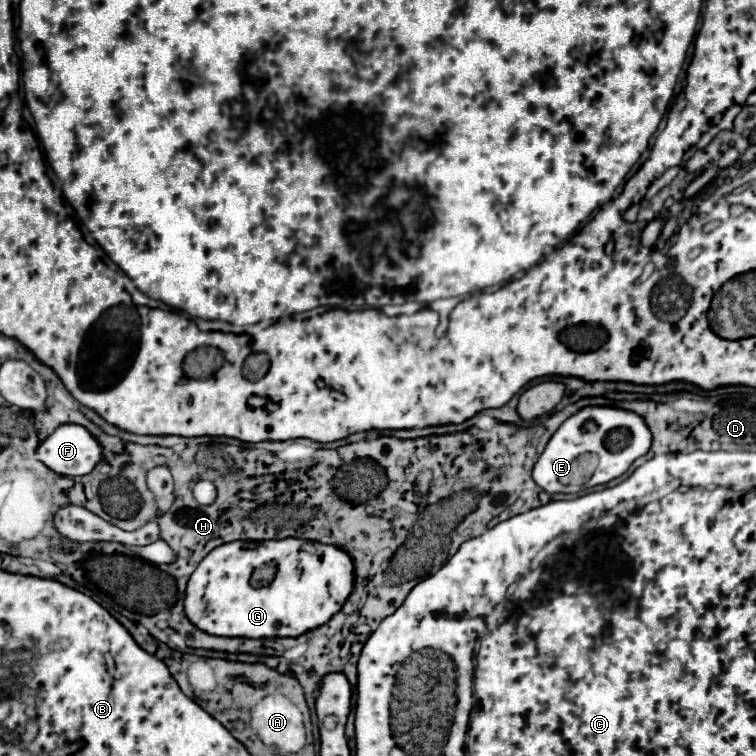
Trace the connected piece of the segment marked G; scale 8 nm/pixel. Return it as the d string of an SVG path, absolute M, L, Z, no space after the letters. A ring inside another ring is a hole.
M279 539L261 541L255 547L247 547L243 541L233 541L213 549L193 571L187 593L185 593L185 613L189 621L217 637L249 637L249 639L269 639L269 637L299 637L323 623L327 623L347 601L353 591L353 561L351 557L335 545L323 545L305 539ZM275 563L275 579L263 587L253 587L249 583L253 571L261 565Z

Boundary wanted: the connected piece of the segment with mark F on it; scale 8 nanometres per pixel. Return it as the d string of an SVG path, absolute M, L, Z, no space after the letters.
M61 425L37 447L37 459L62 476L91 473L103 459L101 445L81 425Z

